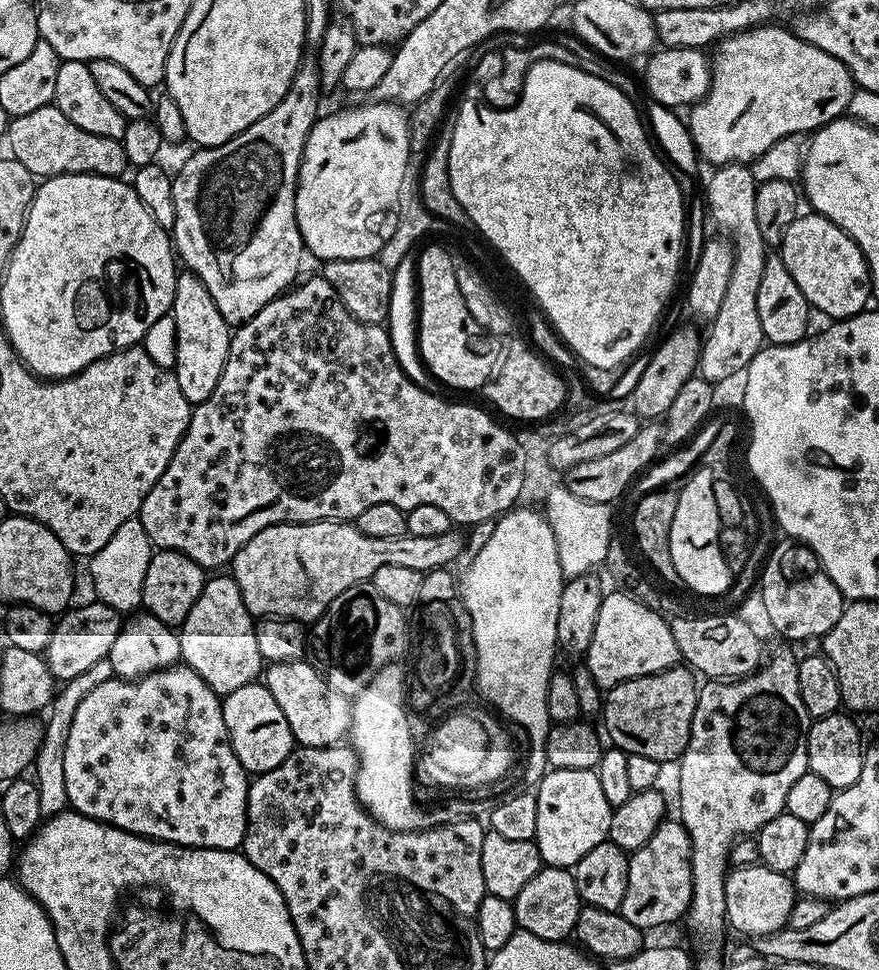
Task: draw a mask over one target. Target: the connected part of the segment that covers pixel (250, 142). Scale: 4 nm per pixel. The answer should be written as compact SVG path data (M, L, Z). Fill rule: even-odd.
M305 59L290 82L290 90L286 90L282 102L278 102L270 114L258 118L258 122L222 146L197 147L196 153L181 166L180 173L175 173L172 182L174 226L170 230L175 255L179 263L210 290L218 314L222 314L230 326L239 326L254 318L266 302L287 292L301 275L300 263L306 257L306 249L296 221L296 183L306 138L321 111L320 96L322 89L316 61Z

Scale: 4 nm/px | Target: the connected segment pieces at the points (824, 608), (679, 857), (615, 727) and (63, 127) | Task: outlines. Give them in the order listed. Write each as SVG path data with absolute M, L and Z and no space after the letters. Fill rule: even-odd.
M791 538L773 543L771 551L759 571L758 590L764 603L764 616L768 624L784 640L819 641L827 632L834 630L838 618L842 618L846 601L844 595L823 570L811 572L808 563L814 557L807 548Z
M666 818L650 834L650 842L638 851L631 853L628 861L628 881L626 882L626 898L622 898L619 912L626 922L634 922L634 926L645 930L660 928L663 924L672 924L675 920L683 921L692 906L692 843L690 834L684 829L679 819Z
M687 666L667 668L658 674L622 682L607 689L603 697L603 731L606 736L608 731L611 743L628 756L642 754L661 762L675 761L683 756L688 745L697 691L697 677Z
M55 106L11 117L6 143L12 151L9 152L11 159L22 162L22 166L26 166L26 170L30 170L37 178L62 174L94 174L120 178L130 168L126 150L122 150L119 140L102 138L102 134L90 134L90 130L74 126L74 122L70 122L70 118L66 118L66 114L62 114L62 110Z

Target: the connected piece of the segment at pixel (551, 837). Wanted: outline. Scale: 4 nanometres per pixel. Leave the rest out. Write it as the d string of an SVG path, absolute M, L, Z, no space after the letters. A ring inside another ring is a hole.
M553 768L540 777L534 791L538 798L538 830L535 841L540 859L547 867L571 870L580 861L582 854L590 854L594 846L608 839L613 808L602 794L596 770Z

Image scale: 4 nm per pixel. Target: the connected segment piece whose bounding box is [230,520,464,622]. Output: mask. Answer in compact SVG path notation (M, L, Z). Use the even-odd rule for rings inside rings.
M342 520L275 524L254 534L254 538L250 538L250 542L238 550L230 565L230 575L238 582L238 590L242 590L242 602L246 602L246 610L250 610L254 618L278 616L286 620L315 622L328 609L330 602L342 594L342 590L350 590L350 586L371 581L378 566L406 566L409 570L423 573L452 566L464 548L464 540L458 532L453 530L434 538L418 538L407 534L398 538L370 538L368 534L362 534L355 523Z

